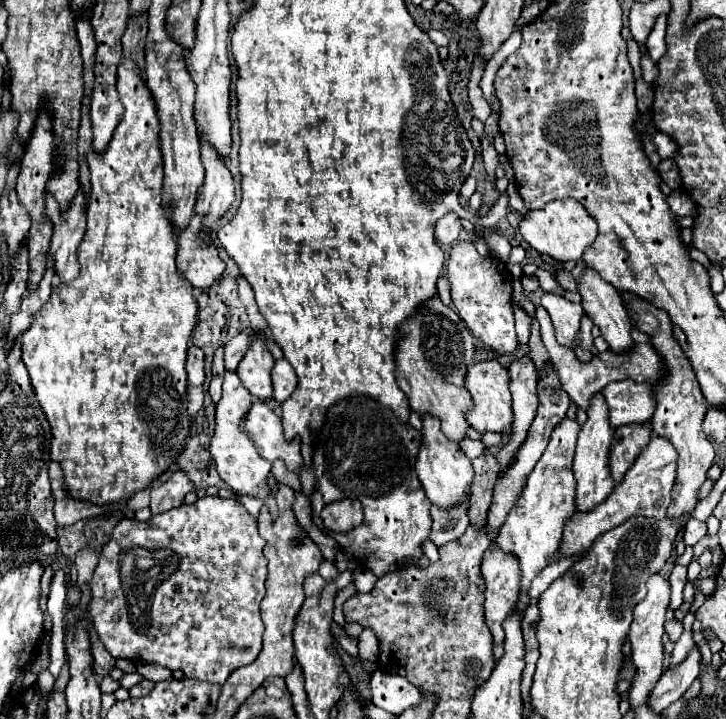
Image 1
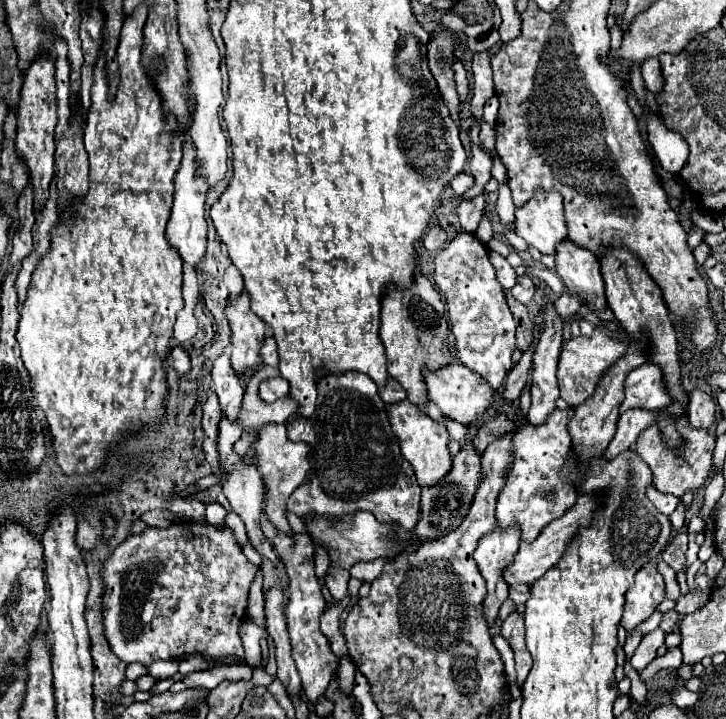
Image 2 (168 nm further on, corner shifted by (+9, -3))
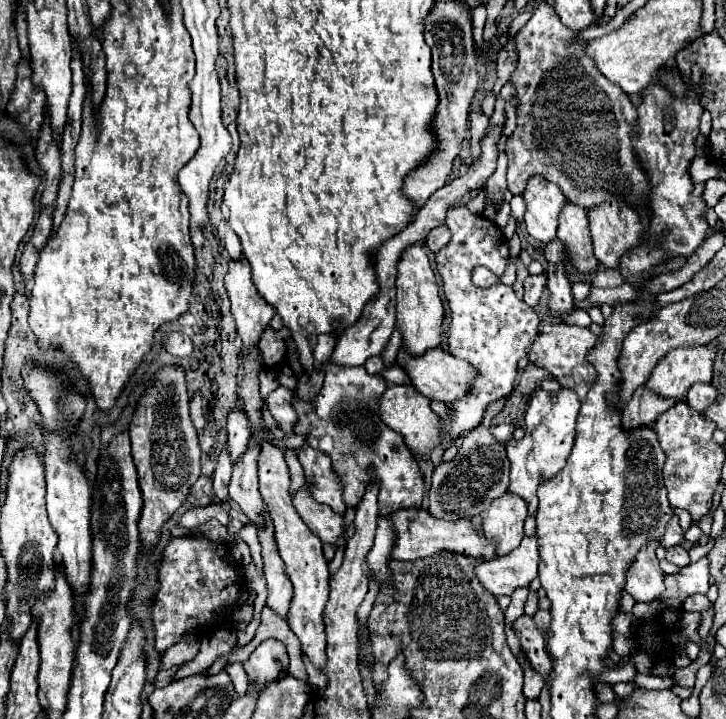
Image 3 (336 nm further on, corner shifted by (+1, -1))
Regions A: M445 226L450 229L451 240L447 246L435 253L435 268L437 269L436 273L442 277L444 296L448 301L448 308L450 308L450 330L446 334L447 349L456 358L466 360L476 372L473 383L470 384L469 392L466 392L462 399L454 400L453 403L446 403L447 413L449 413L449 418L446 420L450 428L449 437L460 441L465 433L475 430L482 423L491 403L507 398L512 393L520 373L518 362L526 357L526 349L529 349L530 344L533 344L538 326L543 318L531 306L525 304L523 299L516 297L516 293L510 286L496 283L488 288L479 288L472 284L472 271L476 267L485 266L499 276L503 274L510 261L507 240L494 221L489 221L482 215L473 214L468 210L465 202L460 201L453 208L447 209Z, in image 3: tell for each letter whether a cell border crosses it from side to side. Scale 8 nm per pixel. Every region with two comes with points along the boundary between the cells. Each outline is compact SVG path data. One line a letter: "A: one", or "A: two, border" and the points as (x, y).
A: one

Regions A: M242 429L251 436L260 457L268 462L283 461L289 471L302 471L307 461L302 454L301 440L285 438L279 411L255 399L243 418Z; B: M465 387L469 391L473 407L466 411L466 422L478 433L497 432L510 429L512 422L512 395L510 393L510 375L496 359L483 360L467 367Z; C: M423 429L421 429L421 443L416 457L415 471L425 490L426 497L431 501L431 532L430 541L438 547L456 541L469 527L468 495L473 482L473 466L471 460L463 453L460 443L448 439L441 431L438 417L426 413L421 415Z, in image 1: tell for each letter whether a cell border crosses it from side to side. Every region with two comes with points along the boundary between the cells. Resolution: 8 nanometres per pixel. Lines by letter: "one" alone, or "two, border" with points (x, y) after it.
A: one
B: one
C: two, border (467, 499), (450, 506), (432, 504)

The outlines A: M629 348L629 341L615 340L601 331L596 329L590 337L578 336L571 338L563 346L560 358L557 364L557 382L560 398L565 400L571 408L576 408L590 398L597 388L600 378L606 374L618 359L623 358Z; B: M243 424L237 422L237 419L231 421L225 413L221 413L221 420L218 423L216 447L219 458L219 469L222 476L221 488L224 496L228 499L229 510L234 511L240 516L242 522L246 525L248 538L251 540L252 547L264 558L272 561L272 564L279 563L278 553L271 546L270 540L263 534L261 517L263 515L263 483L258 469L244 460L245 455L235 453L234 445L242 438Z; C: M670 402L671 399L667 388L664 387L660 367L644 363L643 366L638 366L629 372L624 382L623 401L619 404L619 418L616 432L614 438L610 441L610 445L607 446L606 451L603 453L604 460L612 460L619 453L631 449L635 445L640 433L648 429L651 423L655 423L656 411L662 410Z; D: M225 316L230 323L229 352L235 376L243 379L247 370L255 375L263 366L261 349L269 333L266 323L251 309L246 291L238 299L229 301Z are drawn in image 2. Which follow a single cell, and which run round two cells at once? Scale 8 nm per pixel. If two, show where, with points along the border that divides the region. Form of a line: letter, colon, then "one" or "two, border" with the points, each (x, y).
A: one
B: one
C: two, border (655, 412), (648, 409), (632, 408), (623, 411), (619, 415)
D: one

